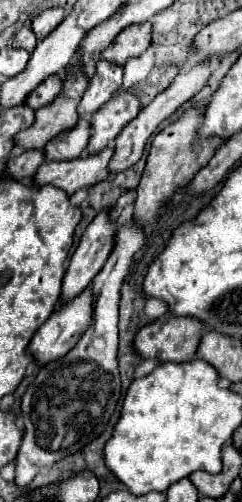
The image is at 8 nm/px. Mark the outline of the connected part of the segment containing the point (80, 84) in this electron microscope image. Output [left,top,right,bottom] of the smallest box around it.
[16,68,88,148]

